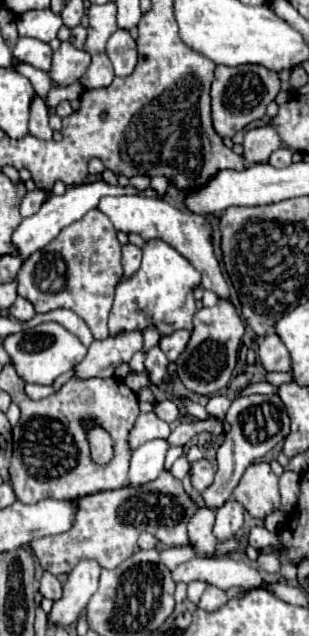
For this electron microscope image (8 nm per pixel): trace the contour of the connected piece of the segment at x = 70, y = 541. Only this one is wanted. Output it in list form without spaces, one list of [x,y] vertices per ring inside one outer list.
[[[162,471],[152,483],[140,487],[120,487],[112,491],[100,491],[82,497],[76,513],[76,523],[70,531],[52,537],[40,537],[30,543],[30,549],[40,559],[40,565],[54,575],[70,573],[78,561],[96,559],[100,567],[114,569],[124,557],[136,551],[136,539],[140,533],[152,533],[166,547],[188,545],[188,519],[196,513],[194,499],[184,491],[182,481],[170,471]]]

